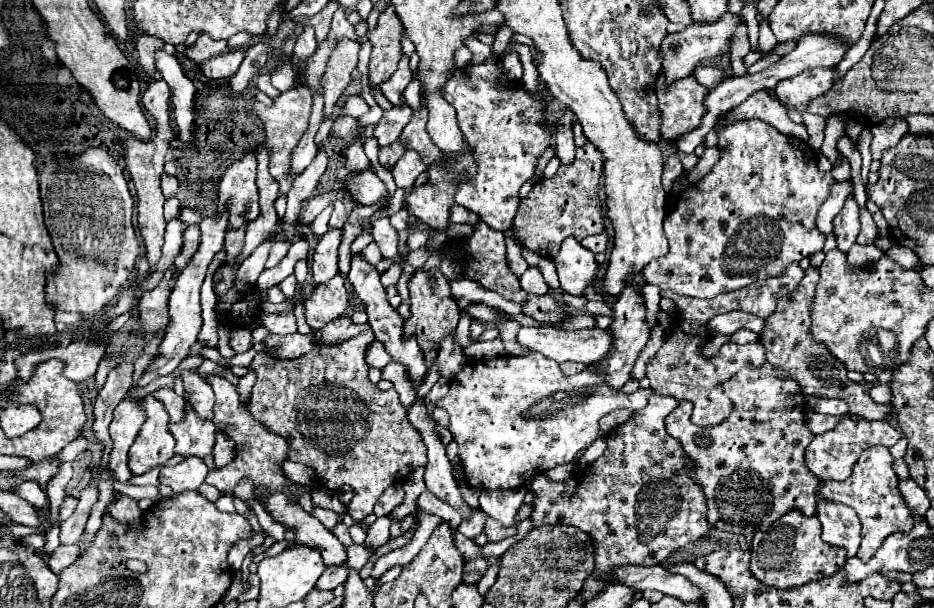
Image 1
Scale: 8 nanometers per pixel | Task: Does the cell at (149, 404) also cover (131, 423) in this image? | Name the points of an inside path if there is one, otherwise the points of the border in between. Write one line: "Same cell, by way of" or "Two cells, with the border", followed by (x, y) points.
Two cells, with the border (135, 475), (128, 466), (128, 452), (138, 432), (142, 429), (142, 424), (145, 422), (145, 414), (139, 407), (138, 400)

